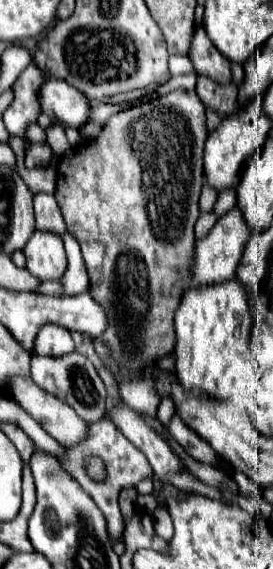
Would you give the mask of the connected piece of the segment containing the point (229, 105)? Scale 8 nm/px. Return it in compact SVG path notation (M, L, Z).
M207 75L197 77L197 95L205 103L205 107L213 107L225 115L229 115L235 109L237 103L237 85L231 83L217 83L209 79Z

